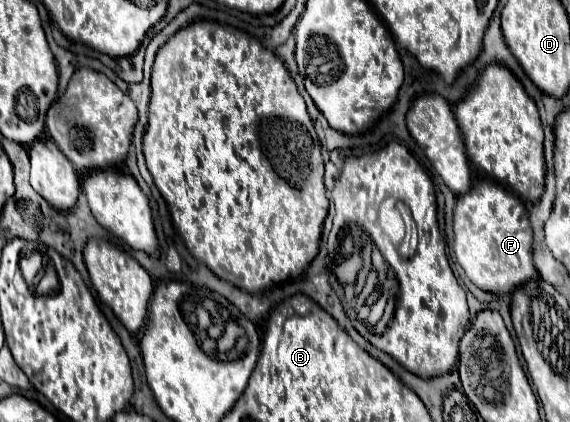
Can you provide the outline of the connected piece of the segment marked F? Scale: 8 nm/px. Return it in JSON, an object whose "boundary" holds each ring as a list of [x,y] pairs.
{"boundary":[[[482,183],[462,195],[454,207],[454,255],[466,277],[482,291],[508,295],[530,281],[536,275],[532,261],[532,229],[528,225],[528,215],[520,199],[496,183]]]}

